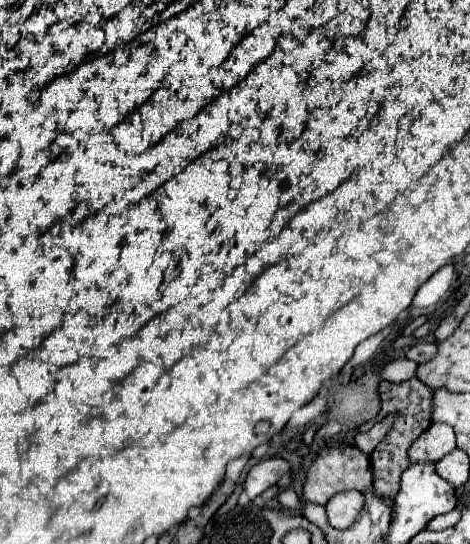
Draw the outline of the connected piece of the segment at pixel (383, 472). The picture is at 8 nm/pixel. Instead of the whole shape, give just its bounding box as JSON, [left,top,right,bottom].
[360,379,434,499]

